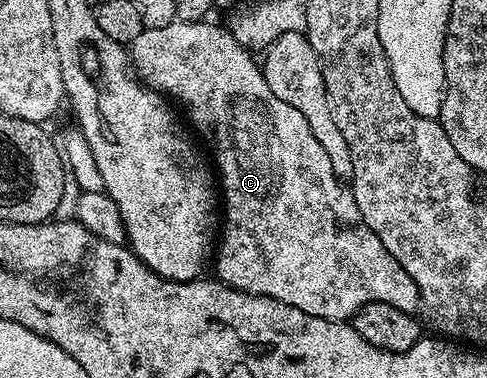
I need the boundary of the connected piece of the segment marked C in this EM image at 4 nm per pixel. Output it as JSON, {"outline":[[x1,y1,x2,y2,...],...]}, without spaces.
{"outline":[[176,21,172,25,164,25,164,29,143,29,140,37,136,37,134,43,129,44,128,54,132,60,132,66,141,82,147,87,154,88,155,91,169,97,179,108,186,107,185,118,190,118,189,126,199,131,204,138,210,142,210,147,214,150,213,162,216,164,217,174,220,176,220,191,224,196,224,226,220,231,220,248,216,253,216,263,218,259,218,272,217,278,223,283,227,283,229,287,234,287,237,291,243,291,249,295,264,295,272,297,276,301,284,301,284,305,292,305,292,309,300,309,303,313,312,313,312,317,324,317,325,319,336,319,339,321,349,320,357,313,365,303,372,301,384,301,391,303,396,309,404,309,405,311,414,313,419,310,420,304,418,301,418,290,416,289,416,281,412,281,412,277,408,277,408,273,404,273,404,269,400,265,400,261,396,261,392,257,392,253,388,253,388,249,384,249,384,245,380,241,380,237,376,237,376,233,372,233,372,229,368,229,368,225,364,225,364,217,360,217,360,209,356,209,356,201,354,200,354,193,350,190,349,186,343,180,338,178,338,174,332,169,332,161,328,161,328,153,324,153,324,145,320,145,320,141,316,141,316,137,312,133,312,129,308,129,308,121,304,121,304,113,300,113,300,109,296,109,292,105,288,105,288,101,280,101,280,97,276,97,276,93,272,93,272,89,268,89,268,81,264,77,259,60,253,59,251,52,240,41,236,41,236,37,225,26,217,27,216,24,210,23,211,21,203,21,201,23,184,23]]}

